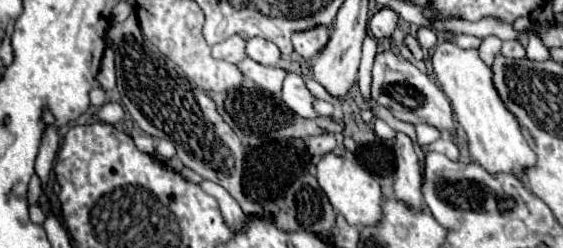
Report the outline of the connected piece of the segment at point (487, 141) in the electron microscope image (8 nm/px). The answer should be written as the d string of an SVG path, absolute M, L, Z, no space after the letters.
M446 40L436 46L432 64L436 78L456 112L458 124L468 138L470 156L492 176L512 174L524 182L526 170L536 164L536 154L524 140L518 118L502 104L490 76L490 66L480 60L478 50L462 50Z

